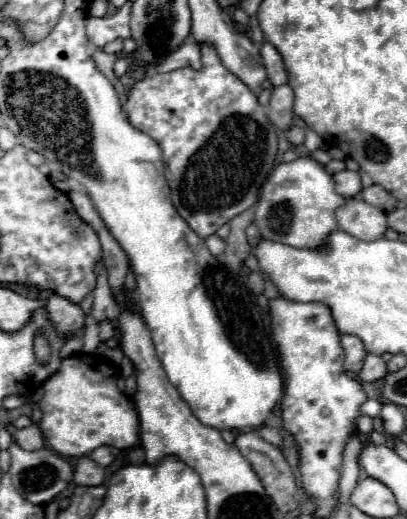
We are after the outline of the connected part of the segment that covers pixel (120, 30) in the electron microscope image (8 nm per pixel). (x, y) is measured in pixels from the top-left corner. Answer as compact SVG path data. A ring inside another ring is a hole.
M129 16L87 18L87 36L95 46L105 46L115 38L129 38Z

